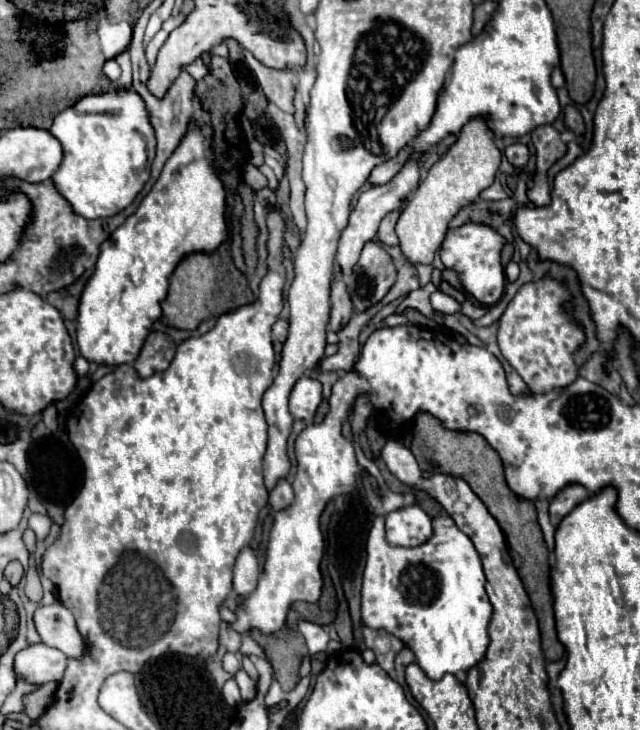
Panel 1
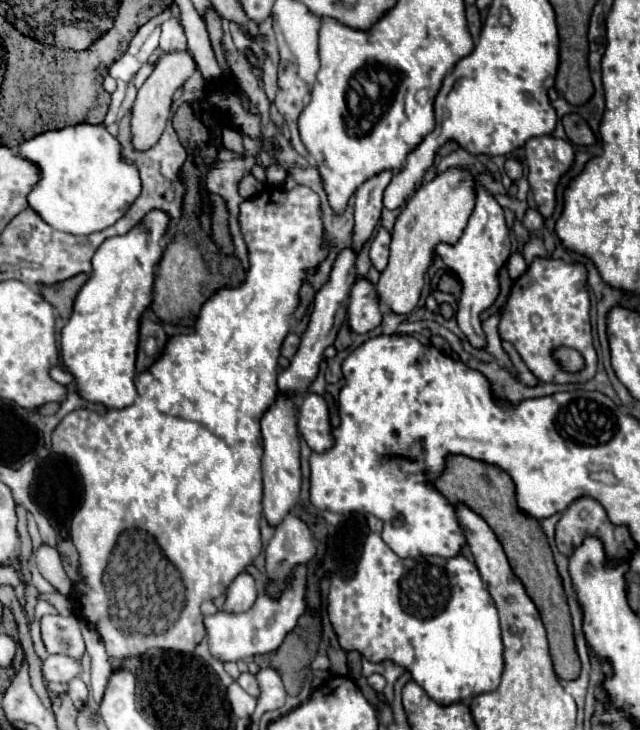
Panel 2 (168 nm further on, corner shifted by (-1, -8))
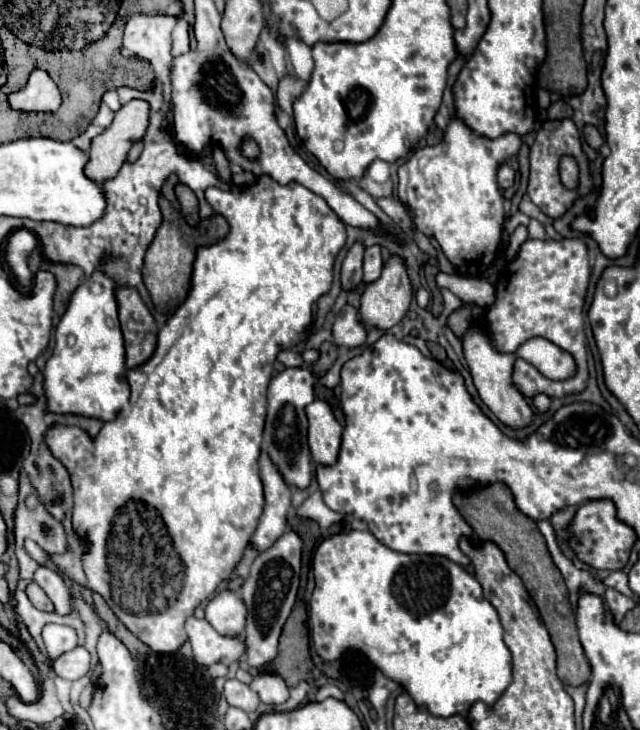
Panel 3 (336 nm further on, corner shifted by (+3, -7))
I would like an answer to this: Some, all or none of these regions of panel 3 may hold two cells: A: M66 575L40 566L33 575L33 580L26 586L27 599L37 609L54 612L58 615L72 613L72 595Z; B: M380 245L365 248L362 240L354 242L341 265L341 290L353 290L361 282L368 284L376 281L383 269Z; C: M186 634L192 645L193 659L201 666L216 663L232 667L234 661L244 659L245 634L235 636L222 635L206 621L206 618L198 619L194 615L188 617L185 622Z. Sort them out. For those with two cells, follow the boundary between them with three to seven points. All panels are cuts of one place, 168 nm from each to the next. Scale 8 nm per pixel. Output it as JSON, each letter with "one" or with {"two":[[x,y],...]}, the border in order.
{"A":{"two":[[32,581],[44,591],[55,610]]},"B":{"two":[[365,248],[362,259],[363,281]]},"C":"one"}

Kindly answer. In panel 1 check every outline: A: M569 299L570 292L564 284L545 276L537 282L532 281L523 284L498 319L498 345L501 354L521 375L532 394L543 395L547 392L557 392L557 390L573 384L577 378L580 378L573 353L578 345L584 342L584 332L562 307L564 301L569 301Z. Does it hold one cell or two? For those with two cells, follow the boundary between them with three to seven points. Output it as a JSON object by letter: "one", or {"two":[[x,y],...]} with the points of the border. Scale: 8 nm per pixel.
{"A":"one"}

